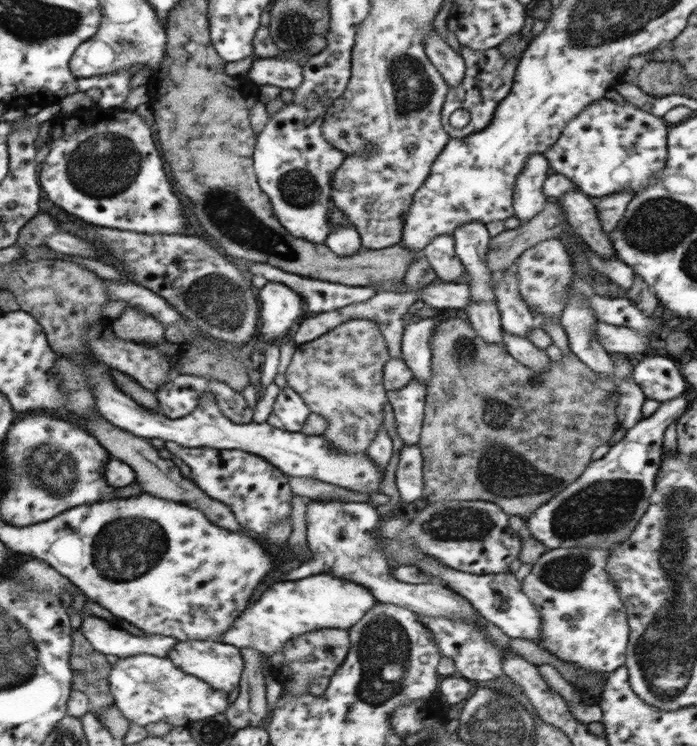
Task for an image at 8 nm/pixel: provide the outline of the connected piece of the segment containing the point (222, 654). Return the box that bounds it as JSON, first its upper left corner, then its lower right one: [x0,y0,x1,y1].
[167,641,244,693]

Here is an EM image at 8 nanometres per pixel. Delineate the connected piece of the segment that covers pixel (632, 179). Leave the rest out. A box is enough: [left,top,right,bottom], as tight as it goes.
[543,98,671,200]

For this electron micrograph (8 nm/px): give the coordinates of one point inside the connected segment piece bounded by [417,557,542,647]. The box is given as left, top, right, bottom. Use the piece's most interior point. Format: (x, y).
(499, 598)

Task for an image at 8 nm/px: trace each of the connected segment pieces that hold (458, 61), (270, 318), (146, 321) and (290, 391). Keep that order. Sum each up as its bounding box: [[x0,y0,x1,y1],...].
[[424,26,465,87],[257,281,304,343],[111,309,166,345],[267,387,310,433]]

